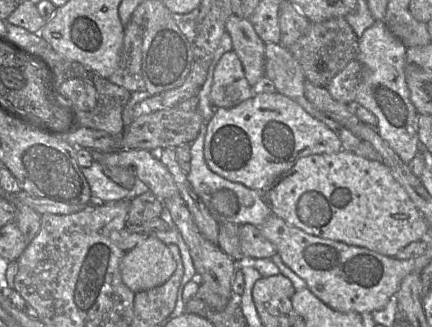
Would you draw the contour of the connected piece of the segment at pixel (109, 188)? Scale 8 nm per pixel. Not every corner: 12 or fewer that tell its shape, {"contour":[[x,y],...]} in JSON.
{"contour":[[98,161],[81,168],[93,205],[135,197],[102,171]]}

